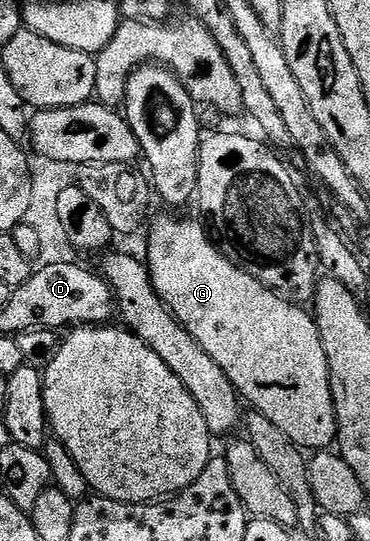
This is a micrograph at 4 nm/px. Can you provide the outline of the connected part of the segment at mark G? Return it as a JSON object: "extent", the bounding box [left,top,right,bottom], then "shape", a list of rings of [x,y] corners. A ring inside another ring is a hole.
{"extent":[144,215,338,451],"shape":[[[182,215],[170,216],[174,217],[158,217],[155,221],[153,218],[148,225],[150,234],[146,237],[144,264],[150,270],[150,281],[154,284],[156,295],[160,295],[162,302],[169,307],[170,314],[186,328],[188,335],[192,335],[192,339],[196,339],[196,343],[200,343],[200,347],[204,347],[204,351],[208,351],[208,355],[212,355],[212,359],[221,367],[224,375],[228,375],[228,379],[234,384],[234,389],[239,398],[247,406],[250,404],[250,407],[253,407],[257,412],[263,413],[268,419],[272,419],[272,423],[276,423],[276,427],[280,427],[280,431],[284,431],[284,435],[288,435],[288,439],[292,439],[292,443],[296,443],[299,449],[303,451],[329,450],[335,444],[338,435],[338,420],[334,414],[334,396],[330,390],[328,359],[324,355],[324,343],[320,343],[320,335],[313,316],[307,310],[305,313],[302,310],[305,308],[301,304],[292,302],[287,297],[280,296],[276,291],[264,287],[264,283],[252,279],[252,275],[248,275],[240,267],[232,264],[208,236],[201,220],[198,220],[199,222],[189,221],[186,217],[178,217]]]}

